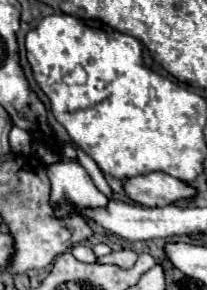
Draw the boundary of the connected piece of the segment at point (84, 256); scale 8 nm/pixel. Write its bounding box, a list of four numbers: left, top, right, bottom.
[70,245,96,263]

